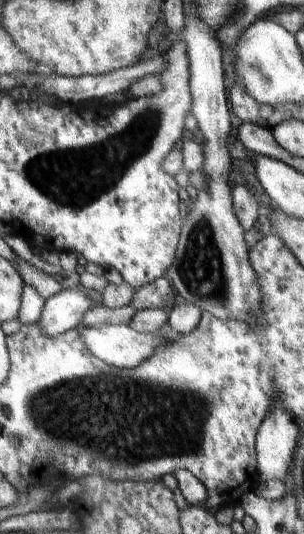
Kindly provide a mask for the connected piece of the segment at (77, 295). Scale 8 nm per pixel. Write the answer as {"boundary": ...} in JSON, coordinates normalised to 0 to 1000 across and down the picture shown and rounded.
{"boundary":[[[207,541],[181,554],[151,560],[138,577],[125,614],[151,629],[191,629],[211,622],[260,614],[263,596],[316,575],[306,562],[276,545],[253,541]]]}

